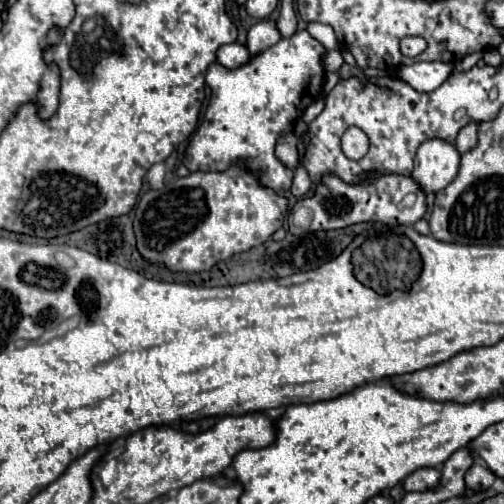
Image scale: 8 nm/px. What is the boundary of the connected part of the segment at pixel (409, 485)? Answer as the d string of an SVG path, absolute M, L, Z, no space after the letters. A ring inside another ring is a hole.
M429 467L417 469L409 477L405 477L403 489L405 491L427 491L439 483L439 477L441 477L441 473L437 469L429 469Z

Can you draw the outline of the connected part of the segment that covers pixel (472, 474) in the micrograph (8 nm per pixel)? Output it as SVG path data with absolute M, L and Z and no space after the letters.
M475 463L467 473L465 473L465 487L471 491L483 491L491 487L495 481L495 475L481 463Z

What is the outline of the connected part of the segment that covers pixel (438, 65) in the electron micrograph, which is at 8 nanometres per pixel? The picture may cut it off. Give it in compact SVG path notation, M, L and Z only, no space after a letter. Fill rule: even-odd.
M417 61L409 67L397 69L397 77L405 79L415 91L429 93L437 89L453 71L451 63L443 61Z

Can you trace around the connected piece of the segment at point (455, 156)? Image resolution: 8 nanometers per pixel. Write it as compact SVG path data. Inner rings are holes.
M431 139L419 145L417 157L415 157L415 167L411 177L425 189L425 193L437 193L445 189L453 181L459 169L459 151L455 145L441 141L441 139Z

